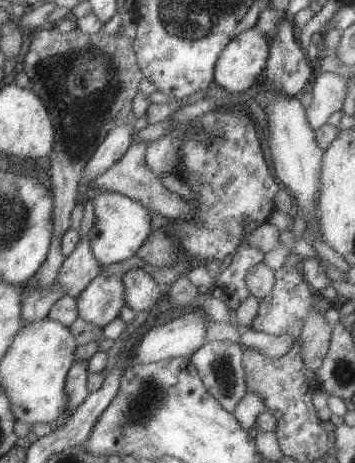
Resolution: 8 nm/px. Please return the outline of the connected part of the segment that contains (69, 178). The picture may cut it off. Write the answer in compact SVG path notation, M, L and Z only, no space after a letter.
M43 25L40 28L33 30L26 38L26 42L24 42L24 49L23 55L20 60L20 64L18 69L22 70L29 80L29 85L27 86L28 90L32 91L38 98L43 102L44 106L47 110L48 118L50 118L50 122L53 128L53 143L50 152L47 154L50 166L50 177L49 181L51 182L50 190L53 200L52 205L52 236L50 239L49 249L45 258L45 261L40 264L38 270L27 280L26 286L28 287L47 287L48 285L53 285L57 278L58 267L60 263L64 260L64 255L60 252L60 245L61 245L61 238L63 232L66 232L70 226L70 215L72 209L74 208L75 196L77 195L77 184L79 183L79 178L81 177L84 165L86 161L93 155L94 149L96 145L99 145L106 135L112 132L113 128L118 125L129 125L130 127L133 126L136 116L133 113L132 108L132 99L138 91L138 82L143 78L142 73L137 65L137 60L134 54L134 51L131 47L131 42L128 40L122 33L116 36L116 34L112 36L106 36L99 32L87 35L80 32L78 28L74 29L73 31L67 33L61 33L60 31L56 30L55 25Z

